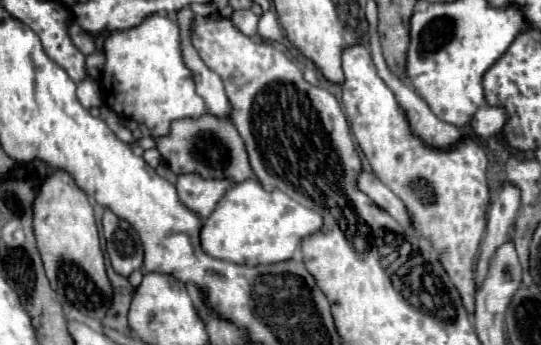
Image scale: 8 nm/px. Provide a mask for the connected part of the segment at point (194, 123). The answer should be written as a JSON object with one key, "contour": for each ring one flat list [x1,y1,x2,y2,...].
{"contour":[[206,112,202,118,182,118,172,122,170,134,156,138,156,148,164,162,168,162,170,170,178,174,202,174,202,178,230,178,230,182,238,184,252,176,252,168,248,164,246,148,242,136,230,118,214,118,214,114]]}

